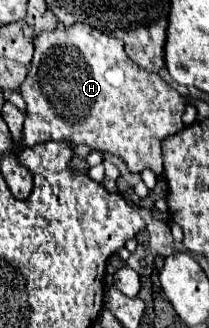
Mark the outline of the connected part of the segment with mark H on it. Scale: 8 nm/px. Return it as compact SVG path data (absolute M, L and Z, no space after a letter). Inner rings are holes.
M77 23L73 27L45 31L35 37L35 53L31 71L21 85L21 95L27 103L27 117L23 123L23 145L17 149L33 147L45 141L73 141L75 145L87 145L99 153L111 153L121 157L131 173L151 169L157 177L163 175L161 141L183 129L183 113L191 99L179 95L157 73L145 73L123 51L123 43L107 37L91 25Z

